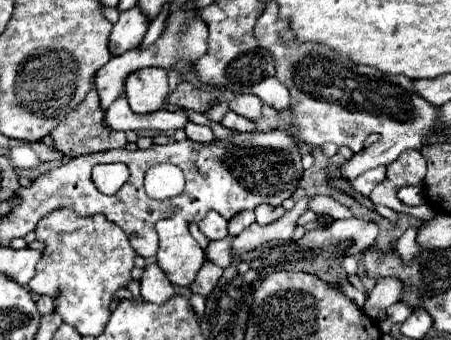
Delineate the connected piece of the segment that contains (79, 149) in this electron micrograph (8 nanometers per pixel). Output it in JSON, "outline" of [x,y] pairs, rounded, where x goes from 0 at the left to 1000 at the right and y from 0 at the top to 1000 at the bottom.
{"outline":[[[202,253],[193,288],[153,335],[153,347],[144,347],[118,388],[113,406],[122,418],[122,441],[131,441],[135,453],[166,465],[175,453],[197,453],[197,447],[228,447],[228,441],[246,441],[246,435],[277,435],[282,412],[277,412],[277,388],[259,388],[237,376],[233,353],[233,324],[220,312],[220,282],[211,253]]]}

